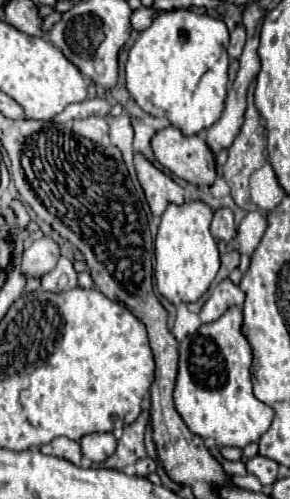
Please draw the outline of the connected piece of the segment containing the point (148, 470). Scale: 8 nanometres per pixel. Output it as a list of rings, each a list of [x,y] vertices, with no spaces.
[[[140,458],[136,464],[134,464],[134,470],[136,470],[136,474],[138,476],[148,476],[148,474],[152,474],[154,470],[156,470],[156,462],[152,460],[152,458]]]

